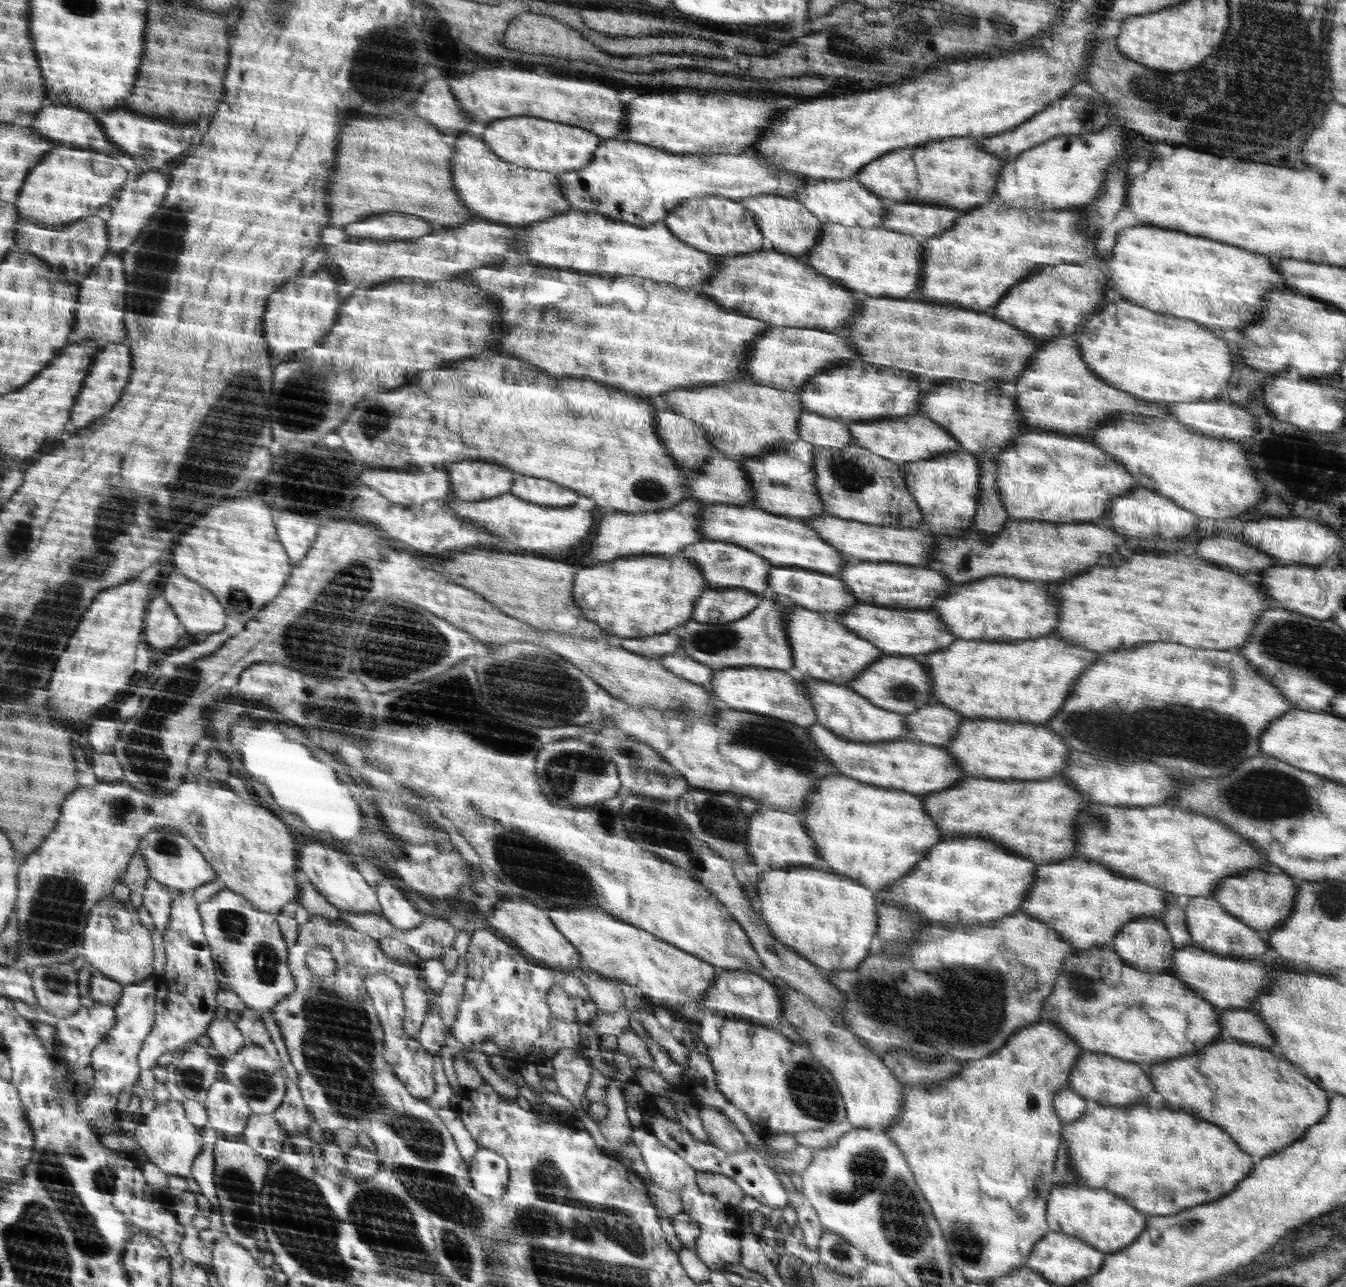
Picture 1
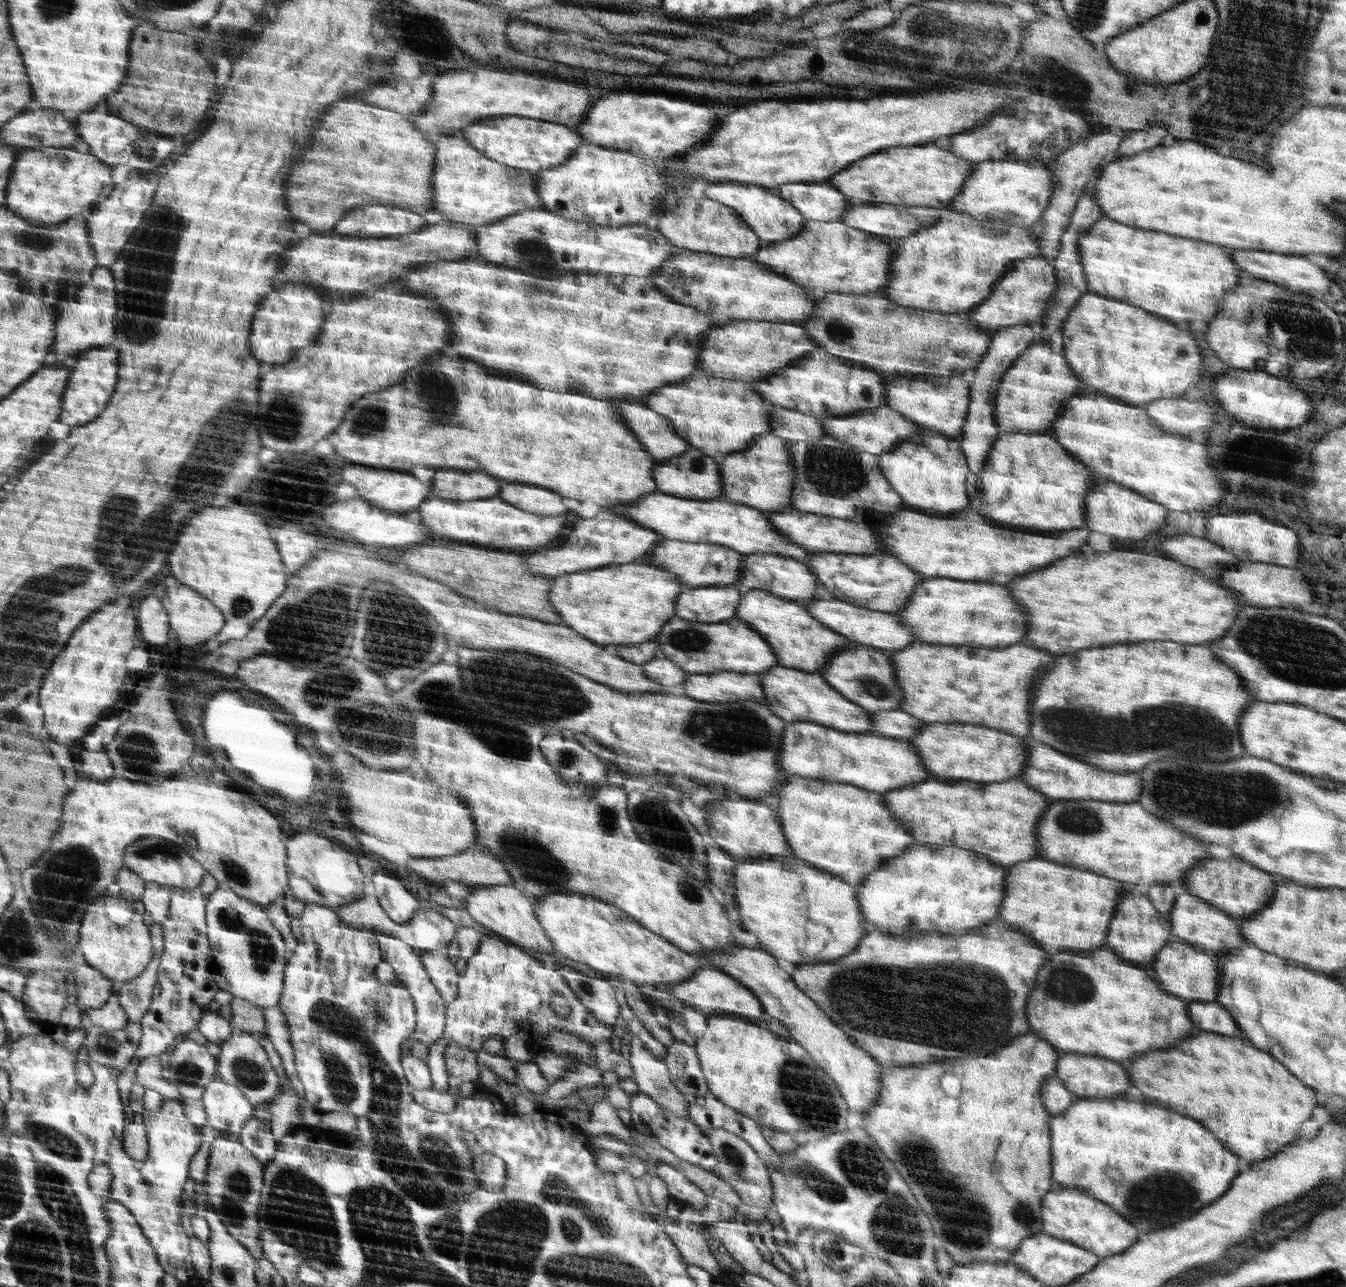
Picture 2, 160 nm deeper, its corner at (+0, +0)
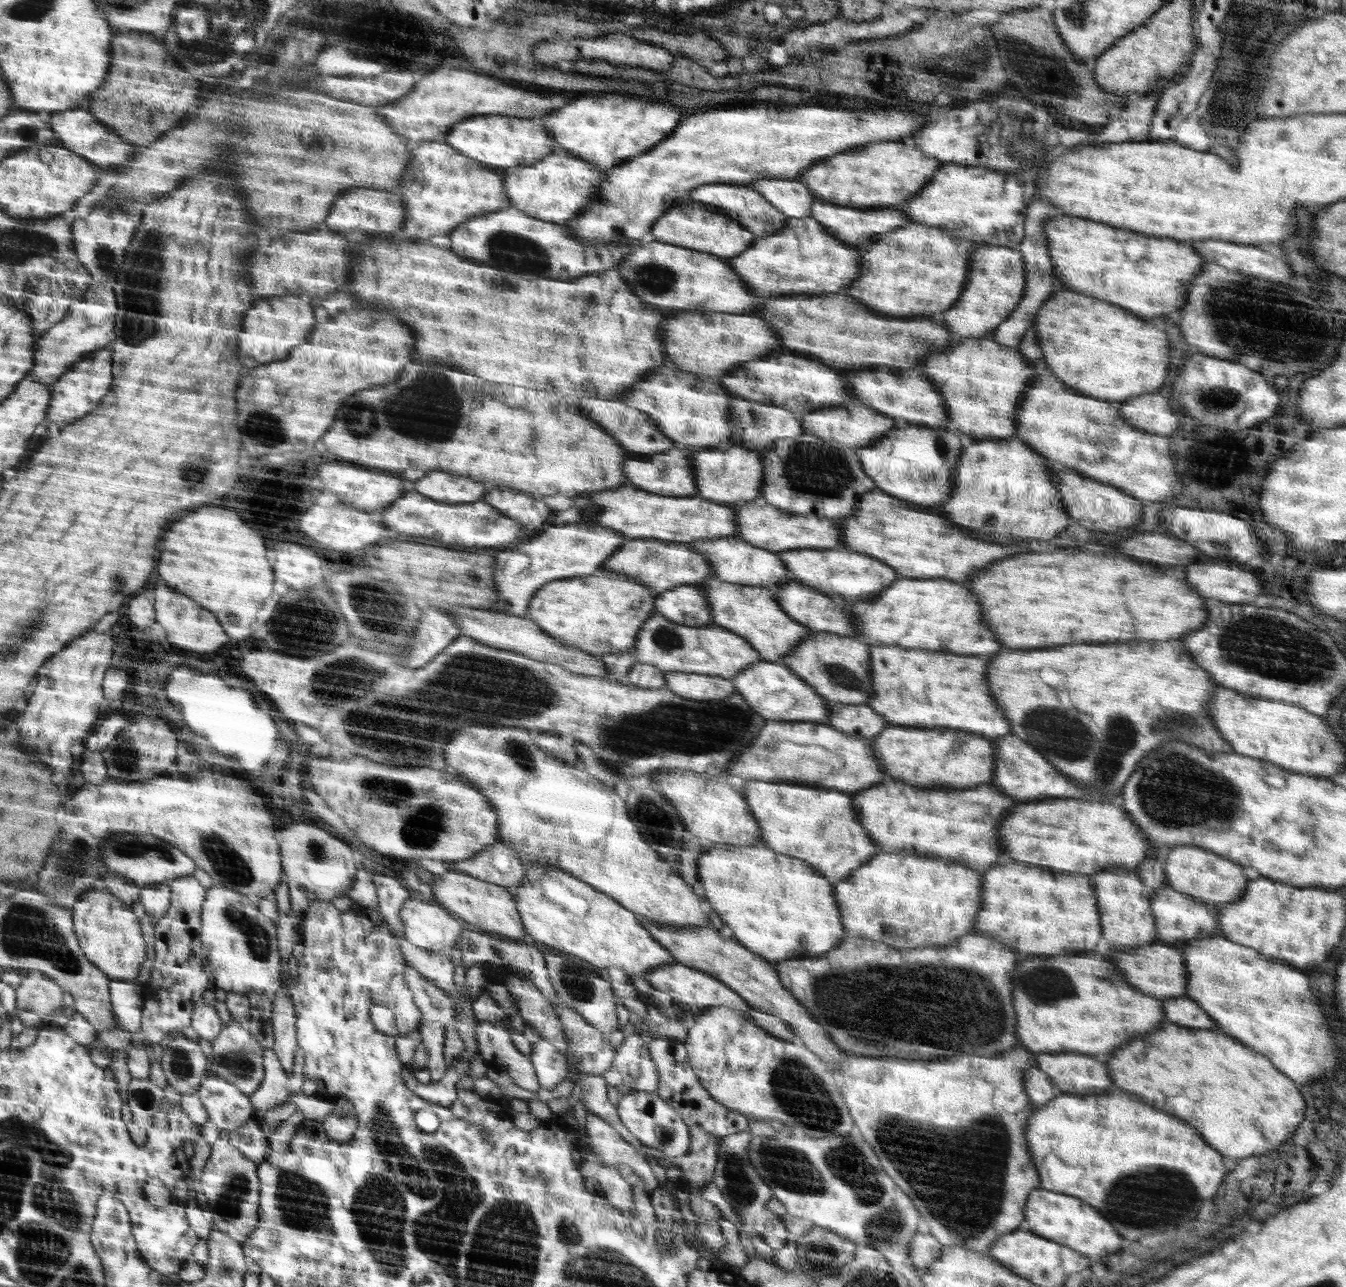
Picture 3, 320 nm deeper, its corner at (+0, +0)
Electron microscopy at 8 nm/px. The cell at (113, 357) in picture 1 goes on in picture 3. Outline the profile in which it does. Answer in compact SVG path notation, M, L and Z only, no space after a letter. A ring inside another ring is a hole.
M106 348L95 351L82 360L82 364L76 364L54 388L54 400L50 406L50 422L56 424L72 424L84 416L88 416L90 412L94 412L104 396L112 390L112 382L114 382L114 352L106 350Z

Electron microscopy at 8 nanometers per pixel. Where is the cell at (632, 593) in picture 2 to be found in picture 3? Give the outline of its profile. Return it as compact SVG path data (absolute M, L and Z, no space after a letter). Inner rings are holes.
M598 571L586 577L554 580L545 584L528 603L526 618L560 642L588 654L618 654L630 651L636 643L637 632L649 616L655 614L657 596L637 580Z

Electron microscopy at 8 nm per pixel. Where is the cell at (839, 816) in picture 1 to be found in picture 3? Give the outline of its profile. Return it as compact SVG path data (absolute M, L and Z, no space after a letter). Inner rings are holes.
M748 781L746 803L762 828L762 843L774 852L805 860L834 884L879 852L870 832L857 820L854 794L836 789L780 782Z

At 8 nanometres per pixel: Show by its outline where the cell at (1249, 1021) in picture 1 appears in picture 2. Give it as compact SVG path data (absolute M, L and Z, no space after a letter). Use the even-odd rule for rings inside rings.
M1216 1001L1190 1002L1187 1012L1192 1024L1199 1030L1228 1034L1228 1036L1242 1036L1241 1028L1233 1016Z

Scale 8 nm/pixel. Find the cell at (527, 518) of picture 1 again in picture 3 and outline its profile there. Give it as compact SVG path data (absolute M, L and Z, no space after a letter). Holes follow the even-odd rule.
M411 485L405 488L403 495L400 496L399 499L396 499L394 503L381 511L381 517L382 522L385 524L385 526L387 526L390 532L398 532L398 534L406 534L406 536L422 536L422 538L432 538L432 540L434 540L434 544L438 544L438 546L448 546L448 548L455 549L458 549L458 546L480 546L480 548L486 548L486 546L502 546L502 544L512 544L512 542L522 540L522 538L526 538L526 536L528 536L528 527L535 527L531 526L530 524L520 524L519 522L510 520L509 516L502 514L502 512L500 512L497 508L494 508L492 504L488 504L484 498L473 503L448 504L446 502L431 499L428 496L422 496L422 493L416 492L414 487Z

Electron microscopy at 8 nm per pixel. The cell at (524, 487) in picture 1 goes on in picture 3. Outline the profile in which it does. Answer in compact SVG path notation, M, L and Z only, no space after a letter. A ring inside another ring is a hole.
M506 487L486 491L484 500L520 524L530 524L536 528L550 525L546 520L552 514L552 508L546 506L539 496Z

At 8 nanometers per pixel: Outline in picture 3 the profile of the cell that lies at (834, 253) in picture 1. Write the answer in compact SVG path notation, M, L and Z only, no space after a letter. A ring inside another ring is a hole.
M810 216L802 218L789 217L788 223L776 234L758 237L748 250L741 252L738 256L728 259L733 269L745 280L745 284L750 286L750 291L756 297L766 299L777 299L781 296L798 296L800 292L804 295L820 295L825 293L845 293L849 284L861 275L861 250L854 246L848 249L847 245L837 237L829 235L829 229L824 224L820 224Z

